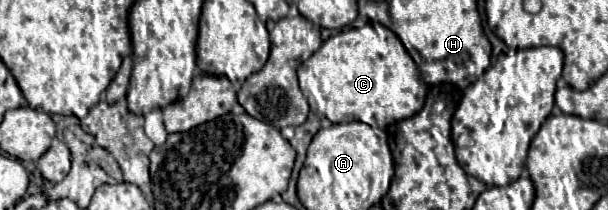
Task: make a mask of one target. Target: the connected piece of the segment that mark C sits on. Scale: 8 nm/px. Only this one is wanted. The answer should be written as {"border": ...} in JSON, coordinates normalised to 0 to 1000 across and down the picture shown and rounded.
{"border":[[[605,105],[595,133],[569,133],[553,171],[543,171],[526,219],[526,238],[520,238],[503,295],[493,305],[490,381],[513,533],[536,552],[549,590],[592,571],[618,610],[635,610],[655,571],[681,552],[694,514],[704,429],[694,390],[688,314],[661,219],[658,181],[625,105]]]}

